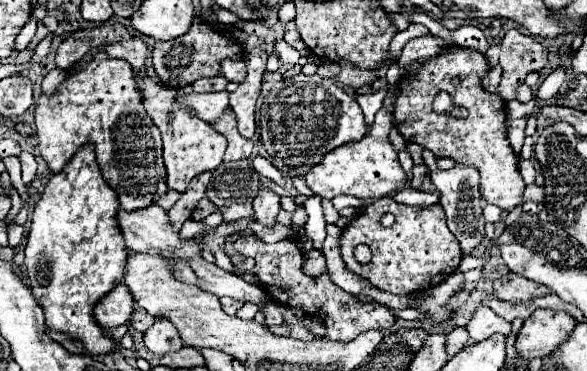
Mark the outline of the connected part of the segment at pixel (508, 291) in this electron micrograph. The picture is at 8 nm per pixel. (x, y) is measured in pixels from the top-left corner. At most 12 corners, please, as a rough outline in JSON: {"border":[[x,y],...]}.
{"border":[[508,272],[494,282],[494,296],[510,304],[550,292],[548,286]]}

